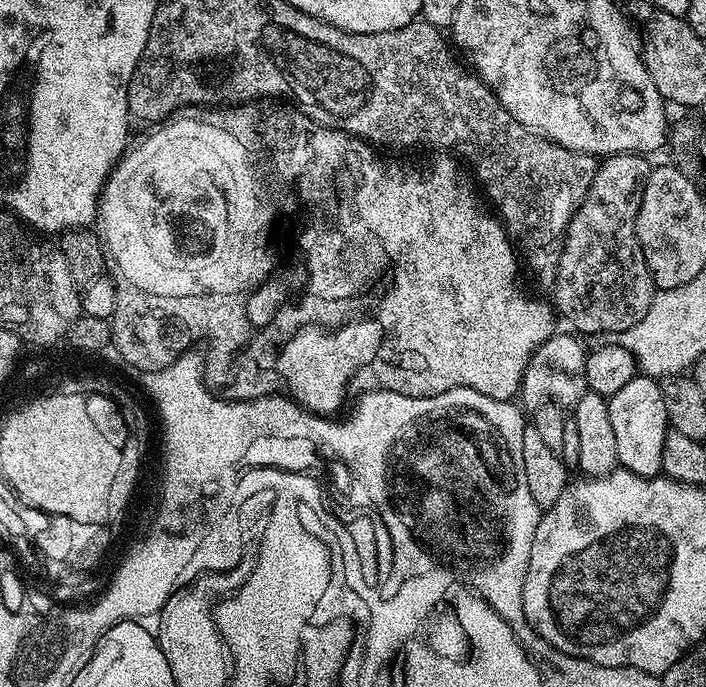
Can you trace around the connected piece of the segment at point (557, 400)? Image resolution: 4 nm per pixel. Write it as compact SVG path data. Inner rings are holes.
M553 334L549 340L543 340L526 366L524 381L521 382L518 393L519 399L524 399L525 409L539 410L549 404L558 404L562 409L568 410L589 391L588 380L584 377L588 352L580 345L581 337L576 334L560 335Z

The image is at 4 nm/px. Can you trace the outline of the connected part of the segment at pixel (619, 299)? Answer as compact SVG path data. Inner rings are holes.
M628 153L605 157L596 169L594 181L587 191L587 198L583 200L567 228L564 251L554 270L556 284L552 302L557 313L563 319L565 317L574 327L571 329L577 333L586 335L625 332L630 326L640 322L653 304L656 287L645 255L642 254L641 244L636 238L636 218L652 169L649 162L645 156Z

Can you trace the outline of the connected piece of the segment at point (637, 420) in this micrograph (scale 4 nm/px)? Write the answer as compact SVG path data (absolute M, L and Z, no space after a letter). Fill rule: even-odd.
M637 374L618 390L618 394L607 397L610 410L610 426L614 426L614 439L618 445L619 467L639 476L659 476L662 466L664 435L670 431L666 402L662 402L660 384L653 377Z

